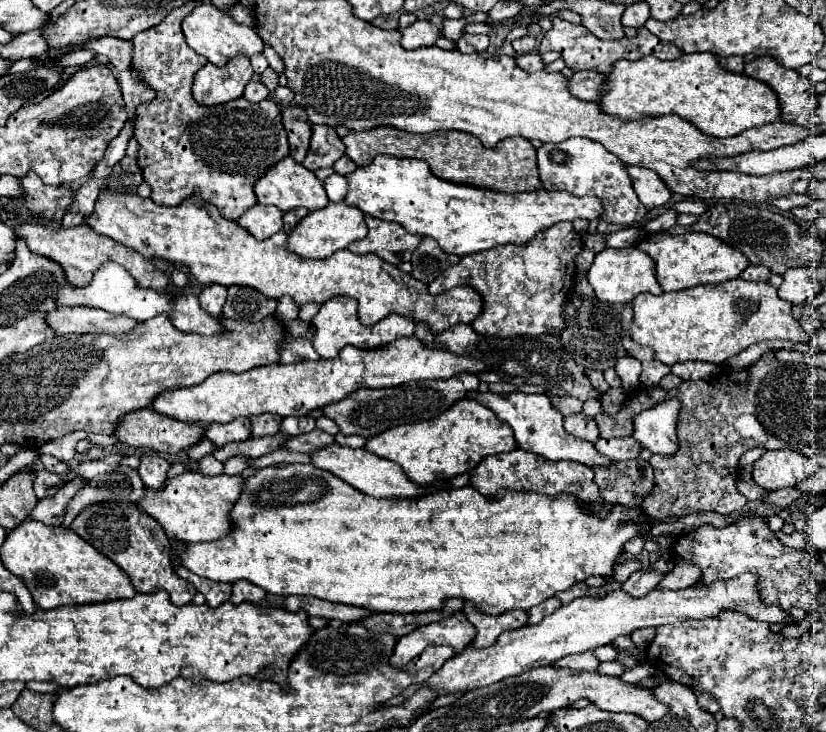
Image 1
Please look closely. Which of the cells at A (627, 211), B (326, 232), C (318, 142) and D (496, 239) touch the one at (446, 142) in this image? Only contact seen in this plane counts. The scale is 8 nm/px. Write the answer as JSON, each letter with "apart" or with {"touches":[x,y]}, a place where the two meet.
{"A":{"touches":[537,170]},"B":"apart","C":{"touches":[343,144]},"D":{"touches":[444,178]}}

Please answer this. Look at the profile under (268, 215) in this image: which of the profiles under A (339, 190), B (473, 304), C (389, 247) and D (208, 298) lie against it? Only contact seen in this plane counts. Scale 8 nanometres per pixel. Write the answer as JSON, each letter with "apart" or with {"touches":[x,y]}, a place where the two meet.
{"A":"apart","B":{"touches":[253,235]},"C":"apart","D":"apart"}

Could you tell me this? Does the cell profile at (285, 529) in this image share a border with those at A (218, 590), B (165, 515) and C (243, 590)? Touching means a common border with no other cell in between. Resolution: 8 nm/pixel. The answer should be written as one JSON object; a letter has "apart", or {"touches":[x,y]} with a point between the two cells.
{"A":{"touches":[201,575]},"B":{"touches":[230,519]},"C":{"touches":[251,583]}}

